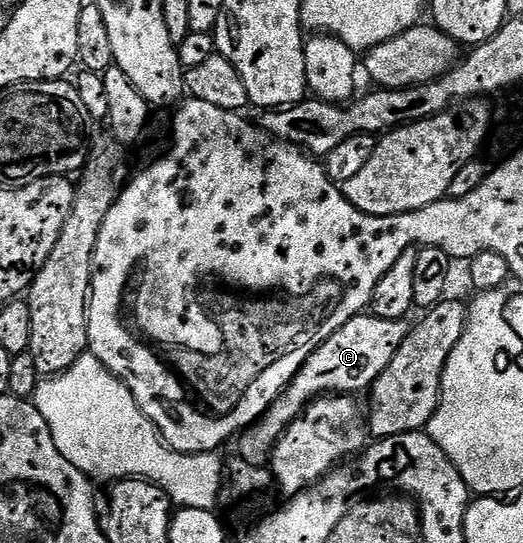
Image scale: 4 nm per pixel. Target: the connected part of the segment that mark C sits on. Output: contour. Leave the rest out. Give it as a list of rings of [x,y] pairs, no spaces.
[[[363,313],[352,317],[332,337],[323,341],[310,354],[303,365],[287,383],[285,390],[274,400],[257,422],[247,430],[242,439],[240,455],[252,464],[259,462],[261,455],[269,456],[278,438],[287,427],[306,410],[315,399],[327,393],[358,393],[365,392],[374,386],[374,382],[388,369],[388,361],[396,355],[396,349],[404,345],[404,337],[408,337],[412,323],[409,318],[385,319],[373,313]]]

